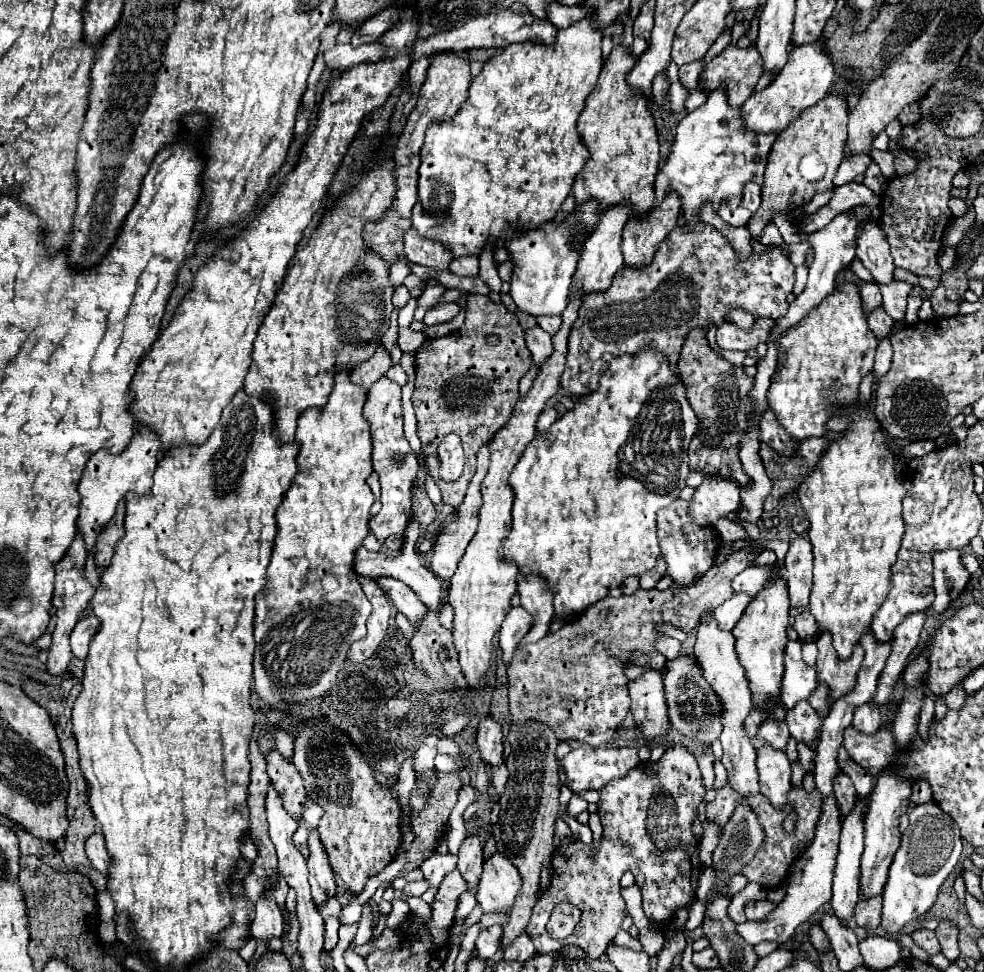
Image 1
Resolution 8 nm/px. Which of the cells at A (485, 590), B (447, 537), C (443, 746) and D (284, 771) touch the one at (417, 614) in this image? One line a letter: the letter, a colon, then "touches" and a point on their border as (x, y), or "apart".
A: apart
B: apart
C: apart
D: apart

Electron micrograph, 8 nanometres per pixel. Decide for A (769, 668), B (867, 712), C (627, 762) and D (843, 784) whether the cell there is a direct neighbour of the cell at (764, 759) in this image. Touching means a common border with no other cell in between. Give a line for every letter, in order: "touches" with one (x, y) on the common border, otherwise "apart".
A: apart
B: apart
C: apart
D: apart

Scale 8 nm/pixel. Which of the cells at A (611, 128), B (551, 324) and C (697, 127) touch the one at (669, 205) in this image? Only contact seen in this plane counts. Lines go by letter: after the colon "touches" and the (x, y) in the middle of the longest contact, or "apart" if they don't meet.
A: touches (646, 211)
B: apart
C: touches (678, 202)

